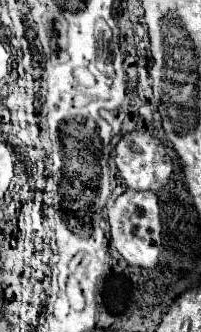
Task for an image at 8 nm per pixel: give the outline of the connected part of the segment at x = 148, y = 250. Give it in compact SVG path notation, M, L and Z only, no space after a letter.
M126 189L108 211L110 235L118 253L138 267L154 267L158 263L160 245L162 245L162 225L160 225L160 207L154 191L134 191Z

